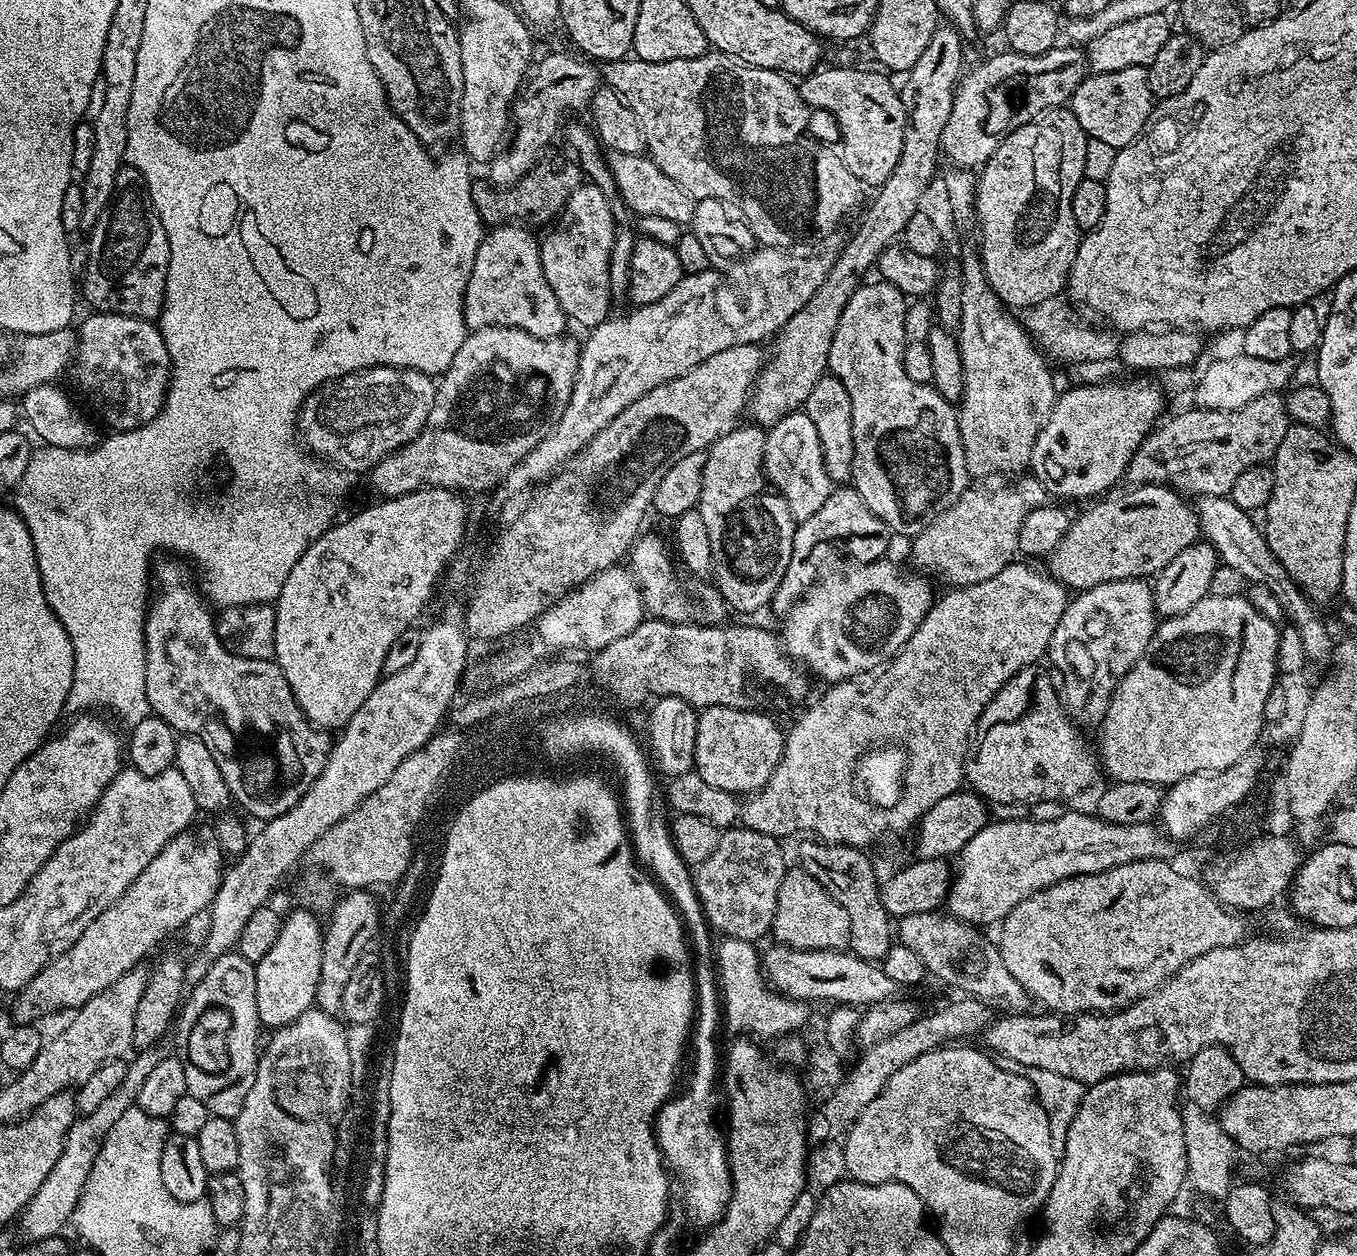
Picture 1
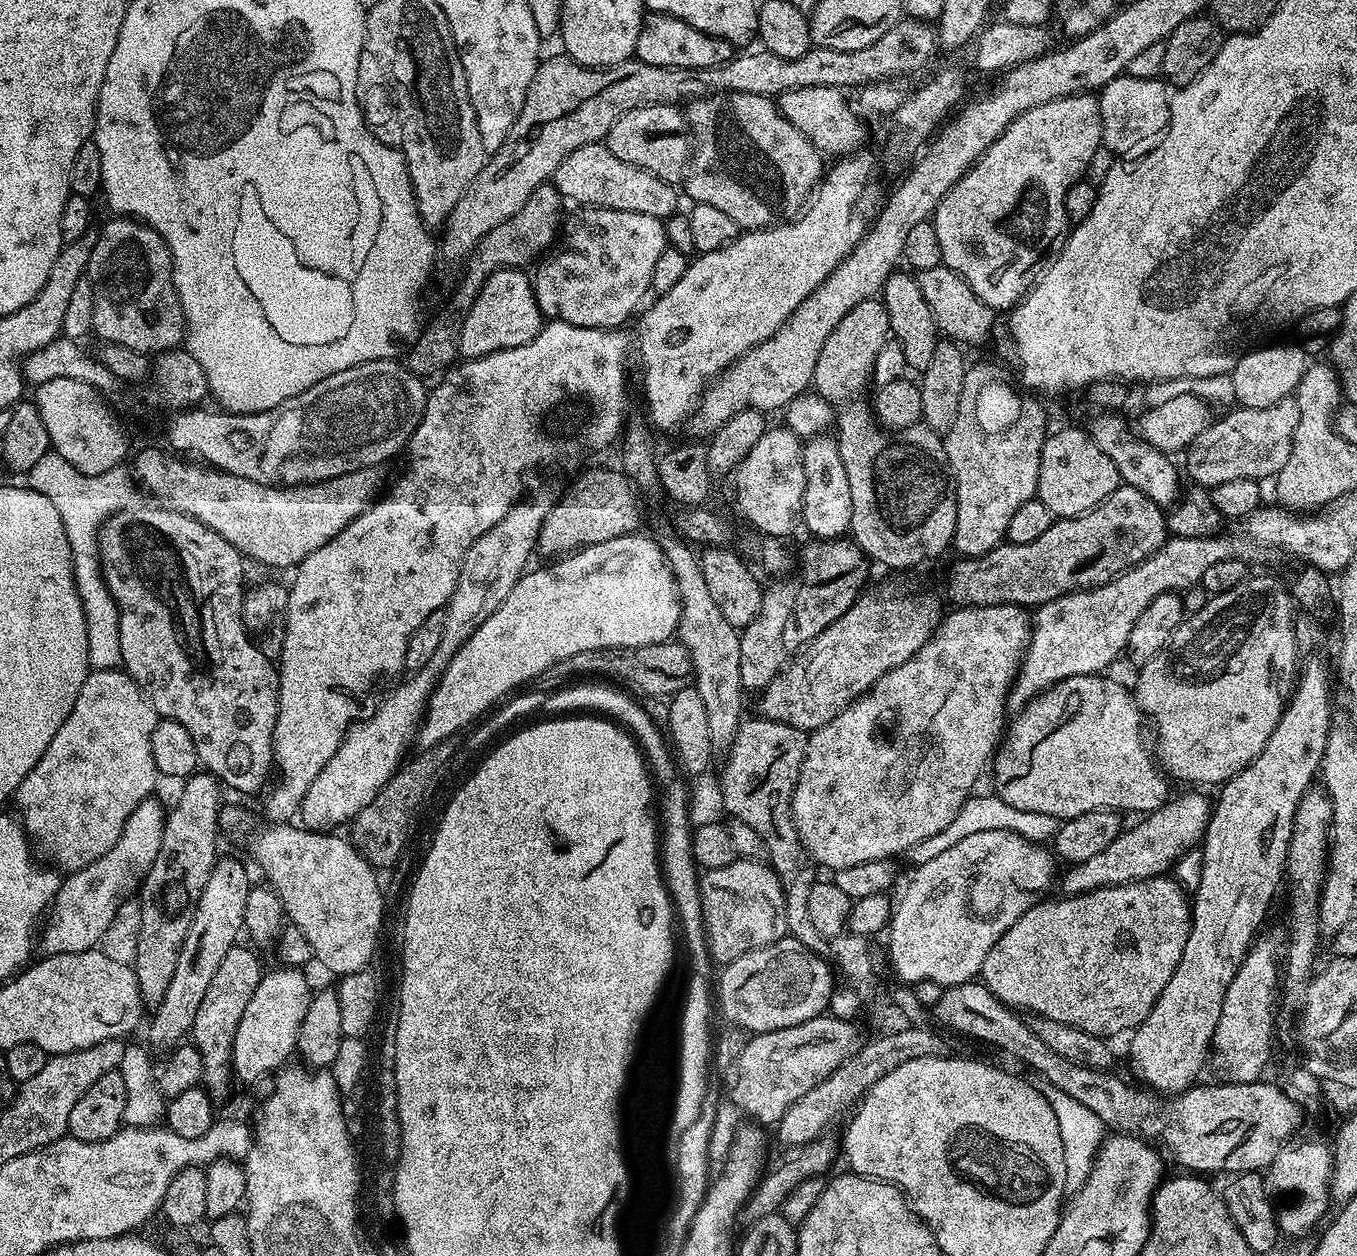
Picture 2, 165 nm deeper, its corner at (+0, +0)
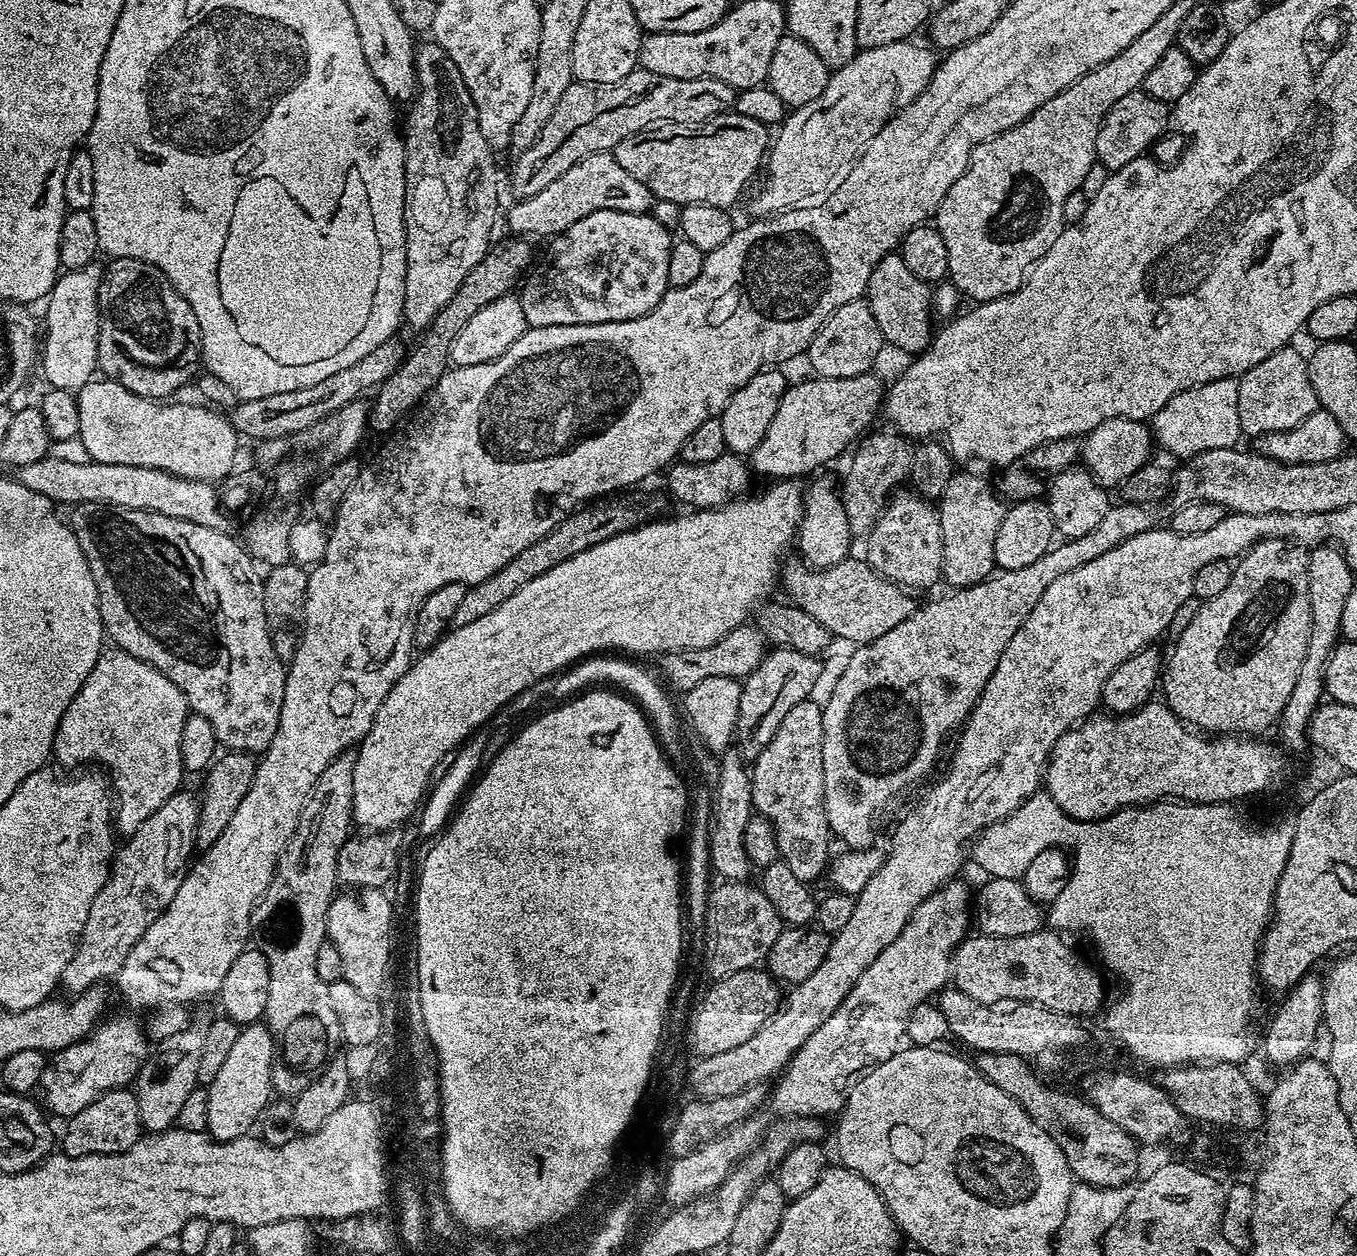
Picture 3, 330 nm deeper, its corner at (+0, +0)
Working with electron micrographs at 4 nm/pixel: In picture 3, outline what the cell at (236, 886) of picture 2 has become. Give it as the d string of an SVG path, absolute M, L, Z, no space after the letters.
M200 1012L191 1017L190 1023L178 1034L159 1041L154 1051L144 1061L134 1081L134 1091L138 1098L138 1118L145 1133L167 1132L178 1118L187 1096L198 1086L198 1061L202 1054L202 1042L206 1042L206 1030L212 1025L213 1013Z

